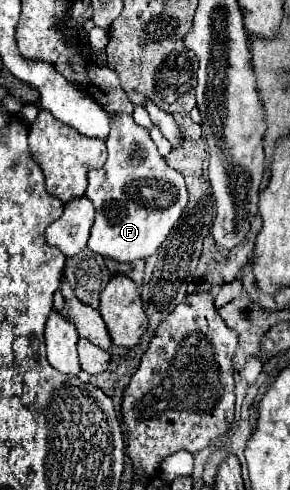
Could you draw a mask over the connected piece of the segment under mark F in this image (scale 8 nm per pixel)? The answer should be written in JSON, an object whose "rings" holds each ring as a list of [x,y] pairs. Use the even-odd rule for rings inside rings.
{"rings":[[[109,115],[109,119],[111,131],[105,141],[109,157],[101,169],[89,171],[89,185],[85,191],[85,197],[89,197],[95,205],[95,223],[91,227],[89,249],[115,261],[137,261],[153,255],[161,247],[161,243],[167,239],[173,225],[181,217],[189,195],[183,175],[179,175],[179,171],[171,169],[165,163],[145,127],[139,127],[131,115]]]}

